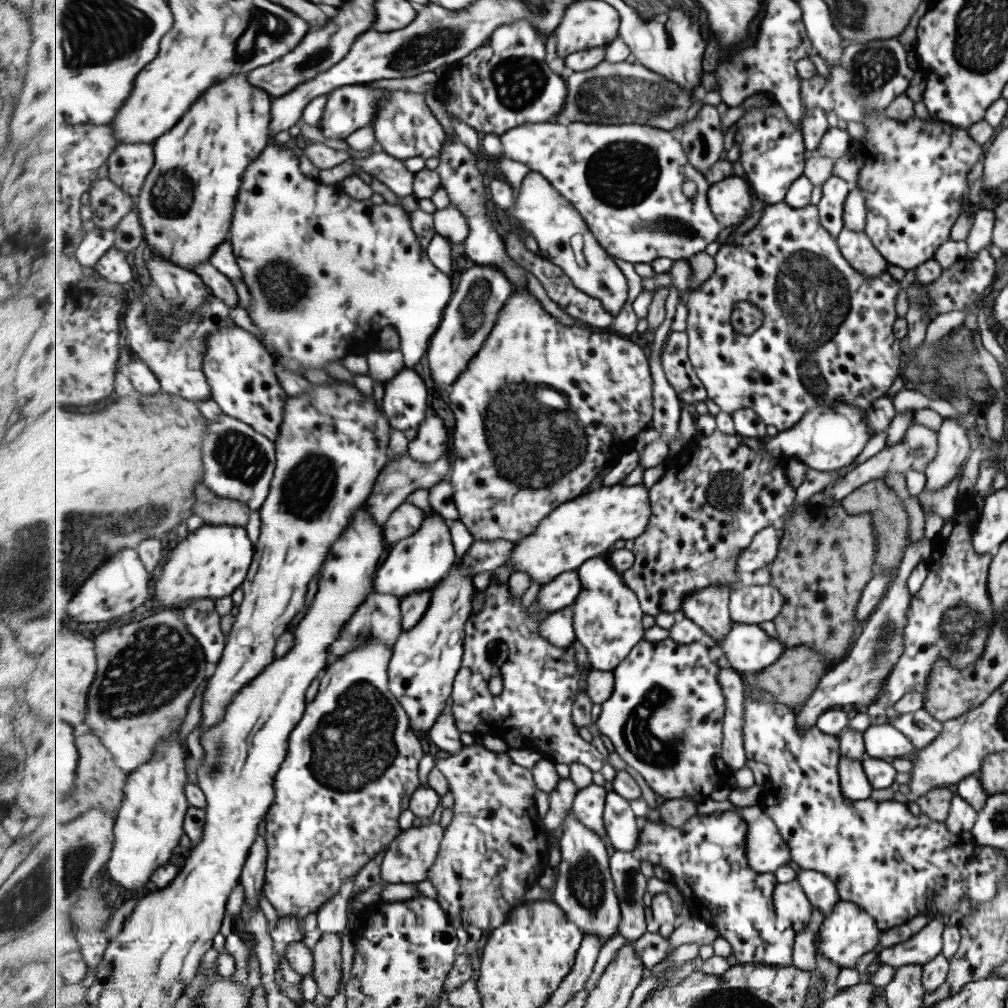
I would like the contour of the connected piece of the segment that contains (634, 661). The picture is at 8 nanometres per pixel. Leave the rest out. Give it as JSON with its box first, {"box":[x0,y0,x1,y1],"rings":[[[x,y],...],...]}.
{"box":[597,636,731,800],"rings":[[[670,636],[665,640],[657,642],[649,642],[647,639],[644,639],[631,652],[630,656],[613,671],[613,674],[616,675],[616,690],[613,692],[612,698],[609,698],[607,702],[601,705],[602,711],[598,716],[597,726],[600,733],[611,740],[614,746],[615,756],[623,764],[627,764],[638,771],[652,792],[664,800],[685,798],[685,796],[692,798],[693,794],[697,794],[705,786],[705,782],[711,782],[713,786],[717,787],[726,785],[731,775],[731,767],[723,758],[723,718],[725,718],[725,710],[728,709],[728,706],[727,699],[725,699],[724,684],[720,682],[721,660],[717,657],[714,650],[708,650],[707,646],[703,646],[703,644],[697,642],[681,645],[675,642]]]}

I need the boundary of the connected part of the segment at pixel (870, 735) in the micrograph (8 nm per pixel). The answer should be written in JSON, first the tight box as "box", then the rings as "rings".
{"box":[863,726,914,759],"rings":[[[869,726],[863,733],[864,752],[876,759],[894,759],[895,757],[912,757],[914,749],[908,738],[895,731],[893,726]]]}

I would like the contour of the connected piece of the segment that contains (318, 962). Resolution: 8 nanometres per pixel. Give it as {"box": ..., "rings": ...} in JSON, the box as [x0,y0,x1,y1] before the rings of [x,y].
{"box":[312,933,343,999],"rings":[[[323,933],[312,947],[318,992],[332,999],[343,982],[342,935]]]}

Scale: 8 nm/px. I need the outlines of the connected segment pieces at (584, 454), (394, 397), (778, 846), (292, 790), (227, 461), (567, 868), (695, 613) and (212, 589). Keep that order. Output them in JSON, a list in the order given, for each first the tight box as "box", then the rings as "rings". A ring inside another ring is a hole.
[{"box":[450,289,654,542],"rings":[[[528,289],[522,291],[513,291],[508,305],[501,313],[500,319],[496,322],[496,328],[492,330],[491,336],[485,341],[484,348],[469,361],[468,368],[464,370],[461,378],[457,379],[451,386],[451,412],[457,416],[457,426],[451,430],[451,452],[454,456],[452,461],[452,473],[450,474],[451,485],[455,489],[455,502],[460,512],[460,519],[468,526],[471,534],[476,540],[496,541],[498,538],[518,542],[522,538],[528,537],[540,525],[540,522],[547,518],[555,509],[561,505],[580,497],[591,484],[593,480],[601,474],[612,468],[621,457],[636,452],[637,436],[647,430],[652,424],[654,417],[654,380],[650,367],[650,360],[647,360],[643,348],[630,341],[629,338],[619,334],[599,333],[590,328],[576,323],[571,327],[561,324],[553,314],[549,314],[541,302],[531,294]],[[545,390],[557,390],[565,396],[565,416],[541,416],[549,414],[553,408],[541,404],[539,400],[531,398],[539,392]]]},{"box":[380,367,427,430],"rings":[[[405,367],[394,379],[386,385],[386,390],[380,395],[380,405],[385,415],[388,417],[392,428],[397,430],[407,430],[407,428],[418,428],[427,419],[427,386],[423,376],[411,367]]]},{"box":[735,803,791,873],"rings":[[[762,803],[735,806],[735,811],[739,811],[748,822],[748,861],[757,872],[775,873],[791,862],[791,847]]]},{"box":[264,641,429,918],"rings":[[[369,641],[359,650],[353,650],[353,654],[345,654],[341,662],[327,668],[320,678],[320,688],[313,701],[308,703],[304,718],[300,725],[292,733],[289,741],[289,752],[286,761],[276,774],[276,802],[269,809],[266,817],[266,841],[268,846],[268,865],[266,868],[266,883],[264,884],[264,896],[275,908],[279,918],[294,916],[295,918],[307,918],[309,914],[317,912],[325,906],[335,894],[340,892],[343,885],[359,874],[359,870],[371,862],[379,852],[386,850],[403,830],[399,826],[399,816],[403,810],[410,808],[413,794],[421,787],[419,776],[420,762],[429,747],[417,733],[413,732],[412,719],[404,706],[393,694],[389,681],[389,669],[393,658],[392,648],[385,646],[383,641]]]},{"box":[204,414,277,510],"rings":[[[227,414],[220,420],[208,420],[204,462],[207,478],[204,483],[219,496],[248,503],[260,510],[270,493],[270,484],[277,464],[276,443],[252,426]]]},{"box":[552,808,623,946],"rings":[[[572,808],[564,818],[561,826],[564,827],[564,833],[559,837],[562,859],[557,866],[558,877],[552,894],[553,900],[565,910],[571,922],[576,922],[584,935],[599,935],[603,946],[620,933],[620,922],[623,918],[623,909],[620,906],[619,893],[617,893],[616,883],[612,875],[611,858],[606,840],[603,835],[585,826]]]},{"box":[680,584,737,641],"rings":[[[737,584],[711,585],[686,598],[680,616],[694,620],[715,641],[731,632],[730,598]]]},{"box":[151,524,256,610],"rings":[[[203,524],[176,545],[166,563],[154,574],[151,590],[157,594],[159,602],[153,600],[153,603],[165,606],[161,610],[169,610],[175,604],[185,604],[193,599],[232,596],[245,582],[256,550],[245,527]]]}]

